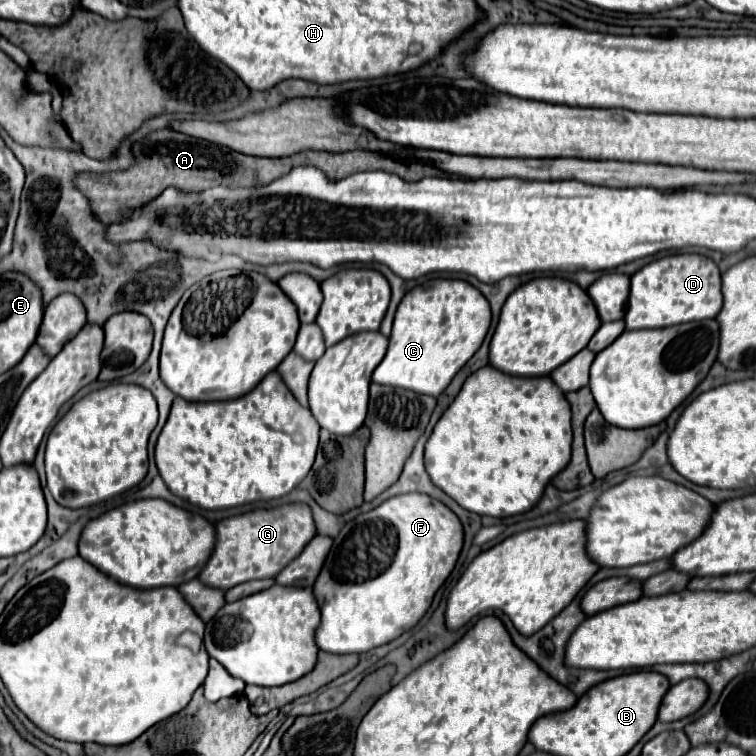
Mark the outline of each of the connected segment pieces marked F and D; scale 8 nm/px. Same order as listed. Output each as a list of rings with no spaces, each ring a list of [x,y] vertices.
[[[395,495],[369,513],[347,521],[333,539],[333,547],[313,585],[313,595],[321,607],[321,623],[315,631],[315,643],[327,653],[365,653],[397,639],[409,631],[429,609],[435,591],[443,585],[455,567],[463,547],[463,527],[457,515],[441,501],[419,495]]]
[[[697,253],[669,255],[647,263],[631,277],[625,329],[657,329],[713,319],[721,311],[721,305],[721,273],[709,257]]]

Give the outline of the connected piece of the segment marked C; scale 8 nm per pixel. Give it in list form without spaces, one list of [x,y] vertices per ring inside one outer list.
[[[431,279],[413,287],[397,307],[391,345],[385,359],[373,371],[373,383],[413,389],[439,397],[455,373],[481,347],[491,325],[491,309],[485,297],[461,279]]]

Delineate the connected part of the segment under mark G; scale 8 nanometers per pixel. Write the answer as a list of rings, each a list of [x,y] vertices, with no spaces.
[[[303,503],[277,509],[257,509],[215,523],[215,547],[197,579],[215,589],[231,589],[251,579],[275,577],[315,537],[311,509]]]

